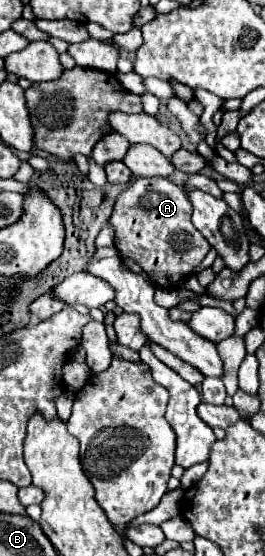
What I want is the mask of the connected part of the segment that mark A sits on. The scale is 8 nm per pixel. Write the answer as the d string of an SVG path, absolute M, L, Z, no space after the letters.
M137 177L119 197L111 215L111 225L115 227L115 247L119 255L123 257L121 261L137 275L149 279L153 287L163 287L163 289L175 289L183 283L193 273L193 267L197 267L205 255L209 253L209 243L205 243L205 237L199 235L199 231L191 223L191 211L193 205L183 191L183 187L173 185L169 179L161 177Z

